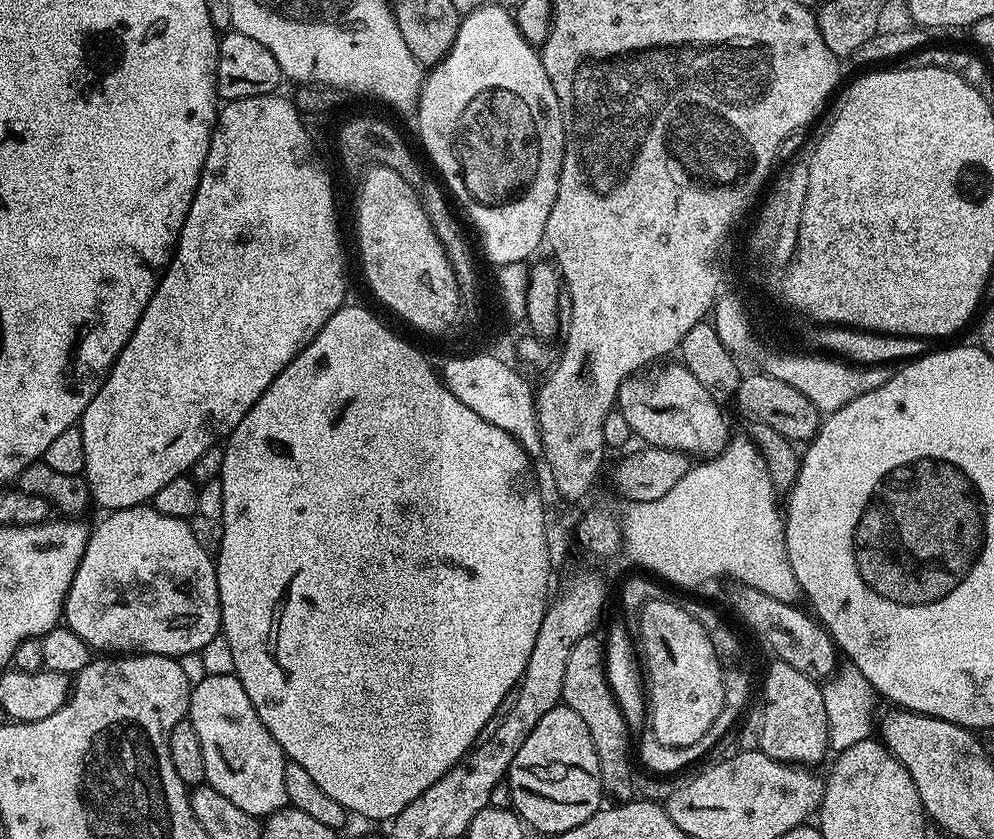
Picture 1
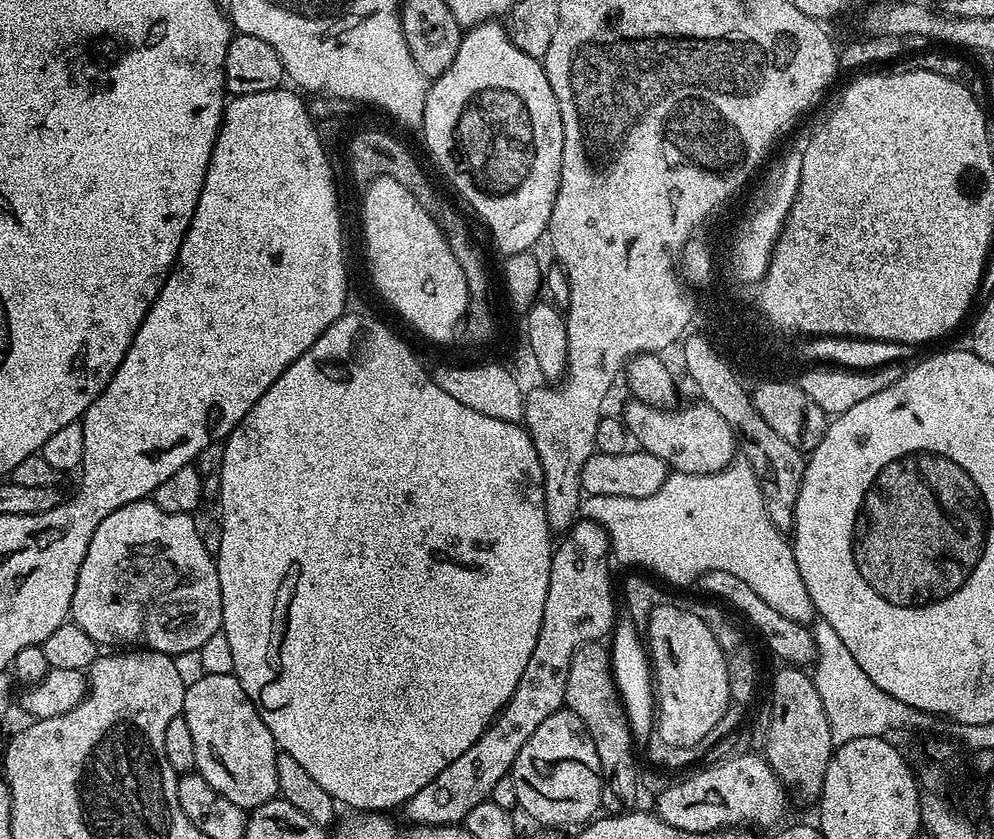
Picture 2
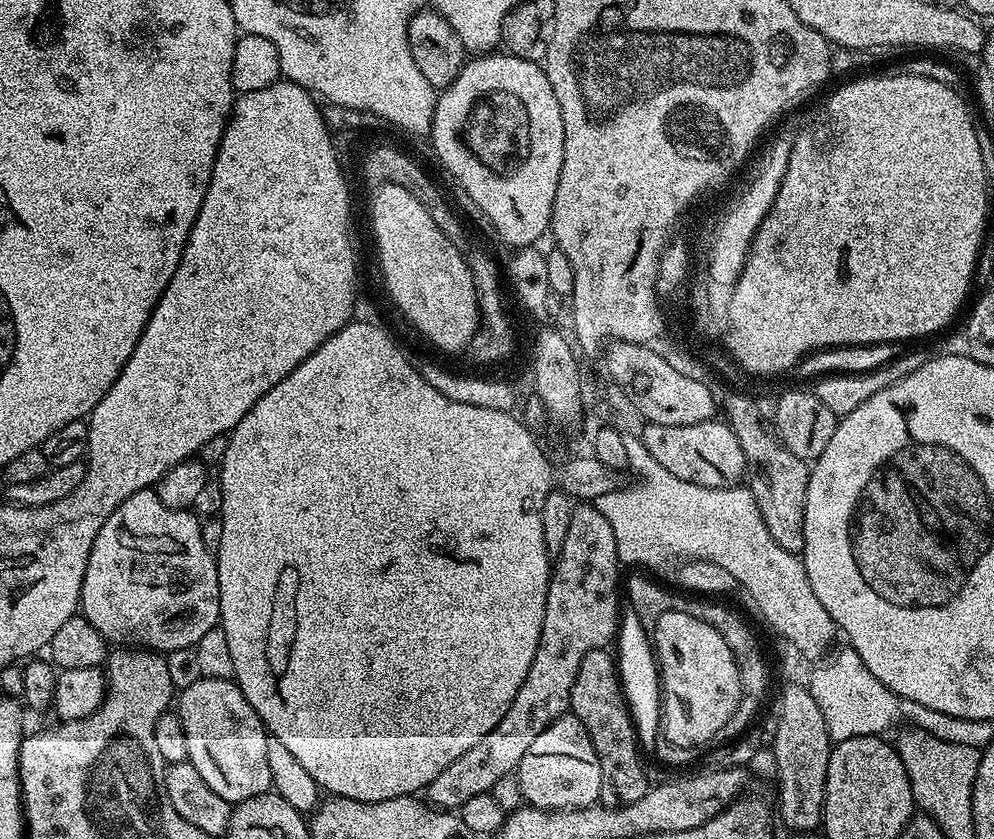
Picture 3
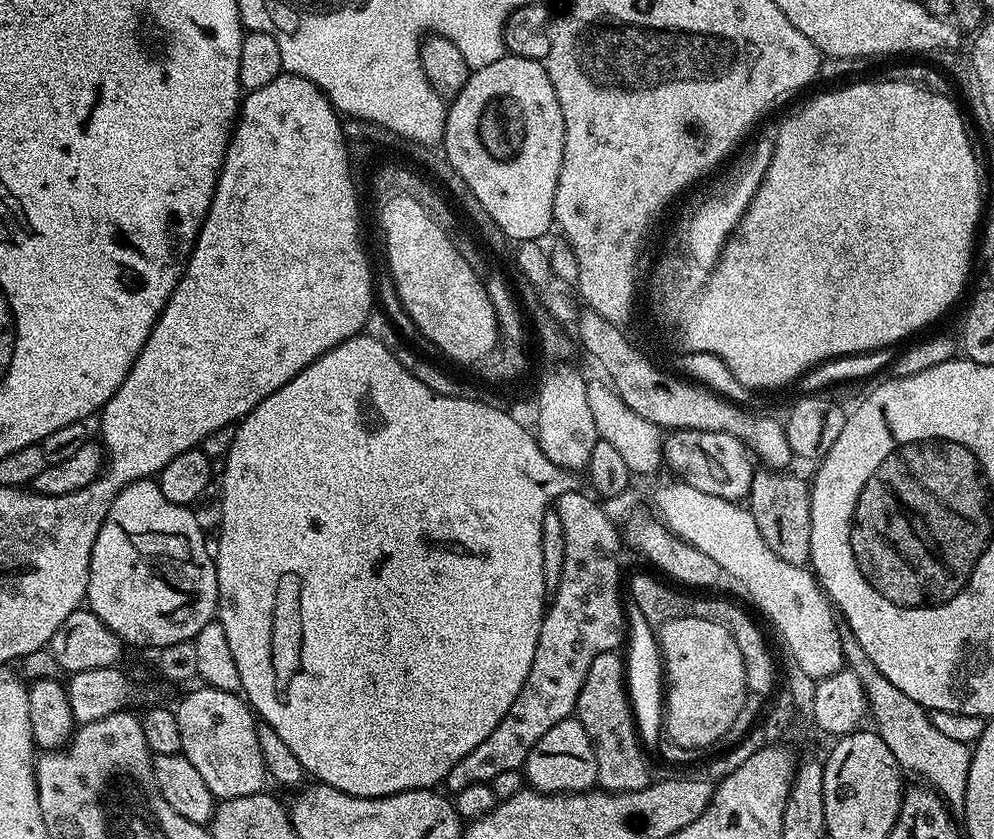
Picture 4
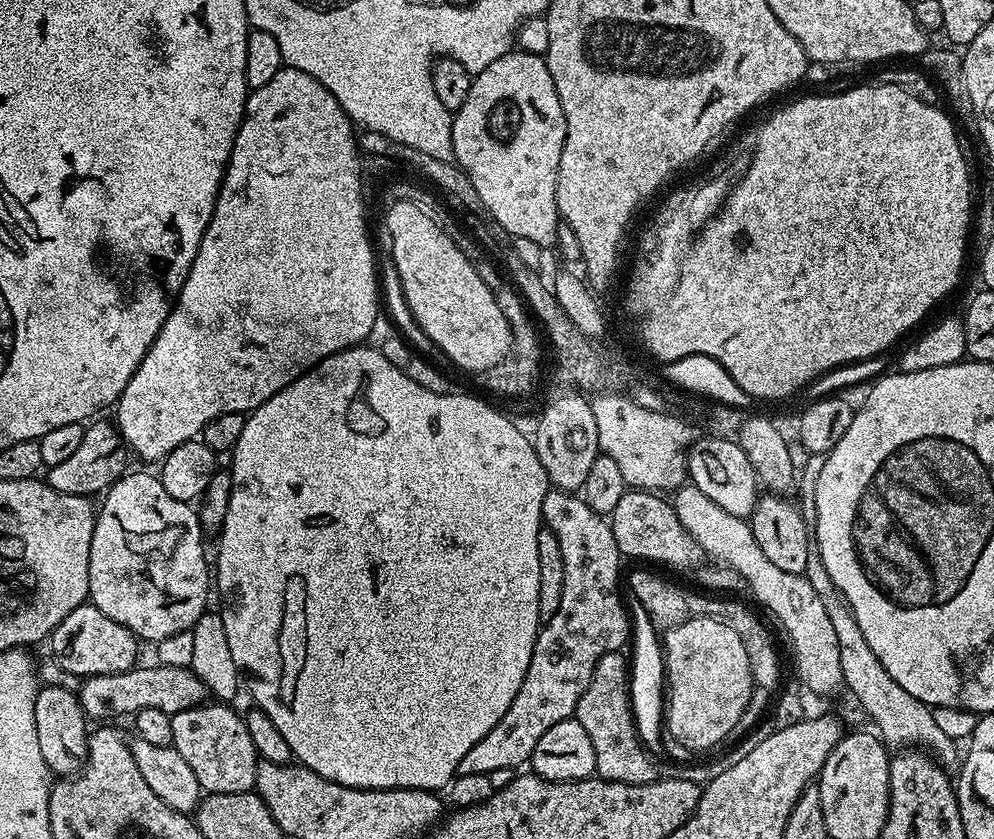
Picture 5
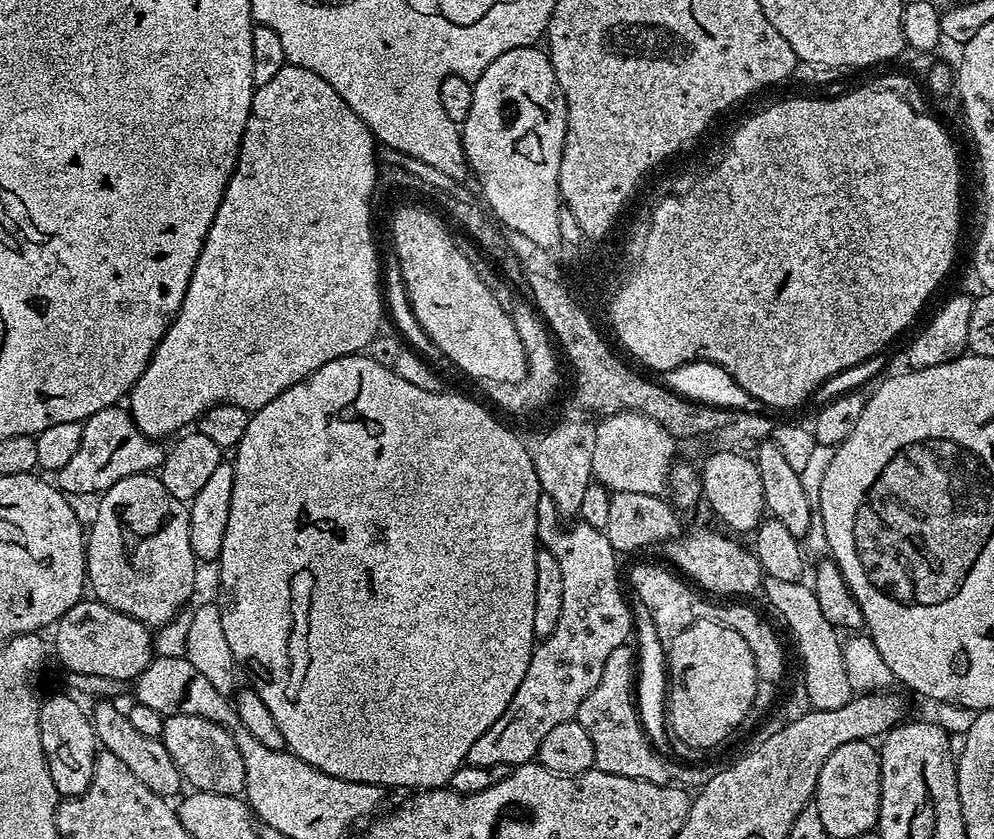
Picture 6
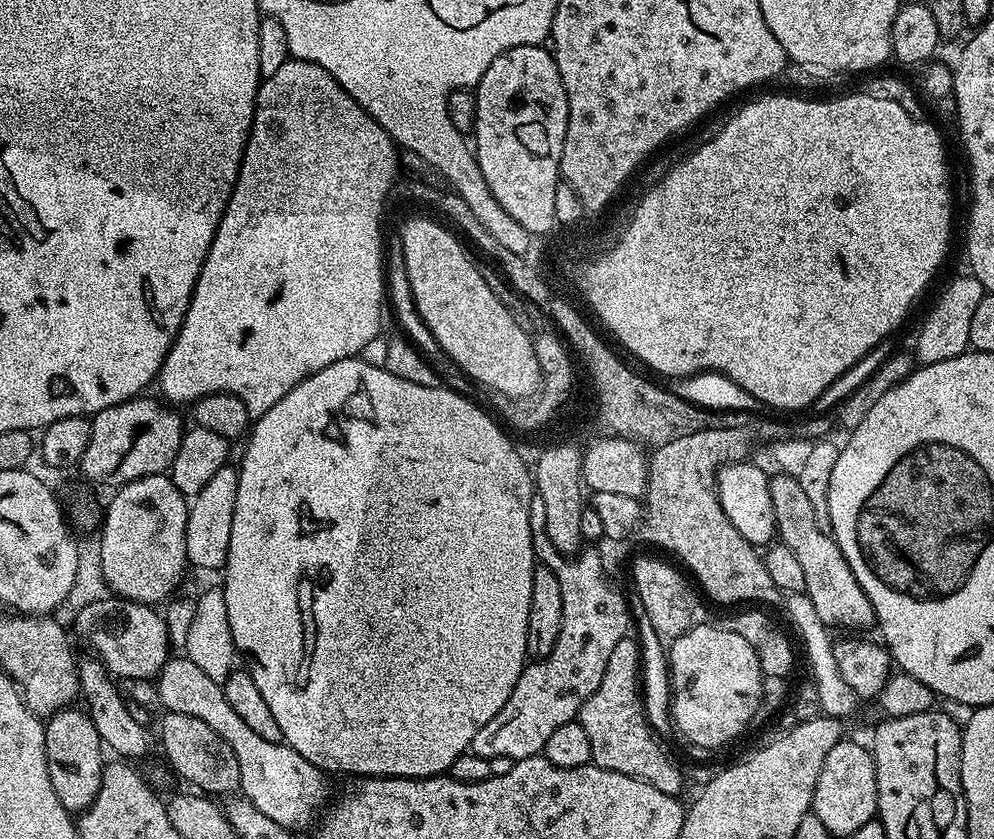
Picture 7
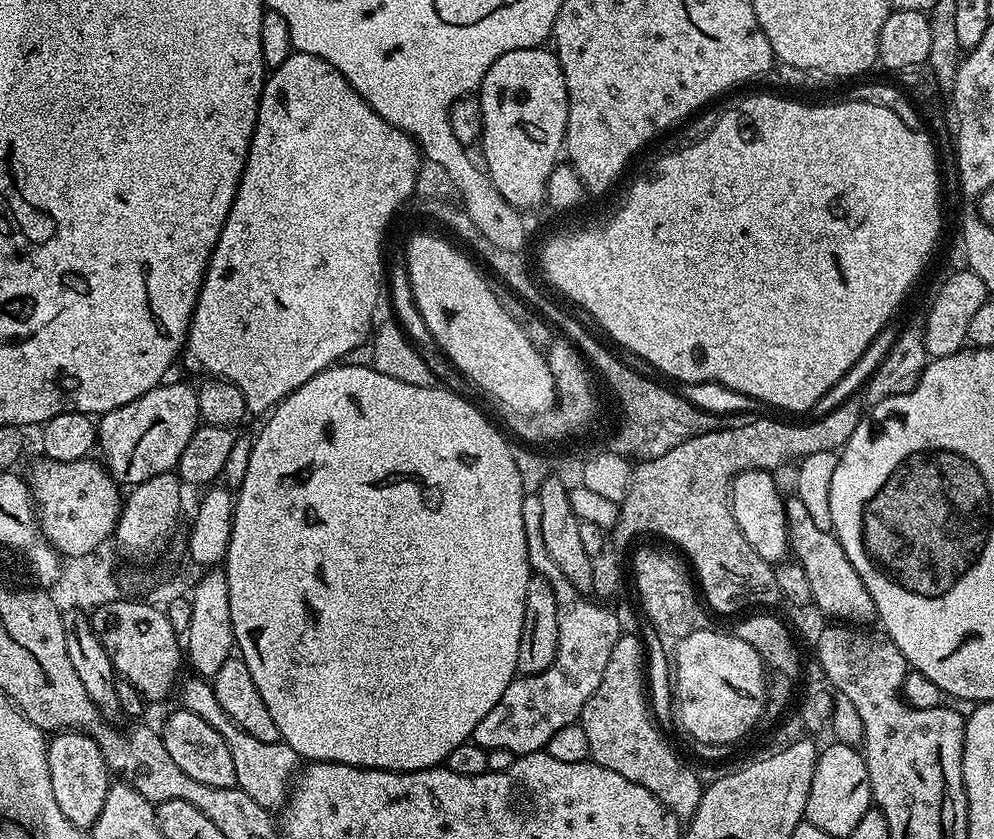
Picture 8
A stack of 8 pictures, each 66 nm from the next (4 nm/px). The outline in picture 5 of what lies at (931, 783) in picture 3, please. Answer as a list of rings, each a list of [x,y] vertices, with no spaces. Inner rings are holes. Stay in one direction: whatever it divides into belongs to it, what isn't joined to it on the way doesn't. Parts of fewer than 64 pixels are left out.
[[[815,542],[809,547],[809,558],[803,576],[820,596],[835,629],[838,648],[840,648],[843,685],[846,690],[847,688],[850,690],[861,708],[872,718],[878,728],[877,733],[885,745],[892,748],[923,748],[930,751],[942,764],[951,766],[954,763],[955,765],[960,756],[956,750],[957,743],[939,729],[934,721],[931,705],[922,702],[912,694],[906,694],[906,690],[898,686],[894,678],[890,678],[882,662],[875,657],[874,650],[870,649],[866,638],[863,637],[852,611],[845,605],[844,597],[837,591],[833,579],[826,574],[826,566],[821,560],[821,551],[818,550]]]

